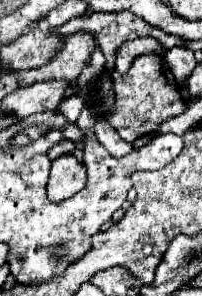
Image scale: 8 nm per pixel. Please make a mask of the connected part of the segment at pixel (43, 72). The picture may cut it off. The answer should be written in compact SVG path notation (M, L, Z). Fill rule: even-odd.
M86 31L66 35L62 41L64 41L62 49L46 65L16 73L20 87L30 87L38 81L54 81L54 79L66 79L70 83L78 81L82 69L88 65L90 55L98 43Z

